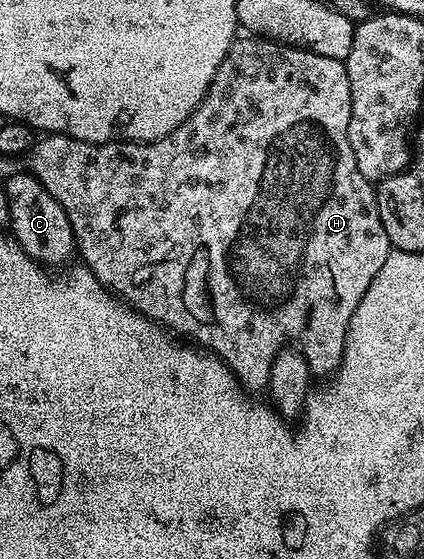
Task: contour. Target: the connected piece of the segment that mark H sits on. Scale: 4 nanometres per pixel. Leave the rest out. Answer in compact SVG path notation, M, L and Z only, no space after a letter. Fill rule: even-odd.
M241 35L227 51L199 107L195 107L189 118L169 135L154 141L108 141L100 145L68 137L66 133L51 133L34 140L27 154L27 169L43 183L43 187L47 187L59 207L67 211L79 257L81 253L80 260L110 293L117 294L144 317L168 327L174 334L221 358L246 390L264 390L269 383L273 360L287 343L300 350L314 374L336 374L343 359L351 315L355 307L359 307L359 299L363 299L375 275L379 275L379 267L387 263L387 255L391 251L387 231L383 231L383 223L379 219L374 182L368 181L363 171L359 171L355 151L351 151L350 123L351 83L347 79L344 61L327 59L327 55L319 55L304 47L282 45L280 41L256 35Z

